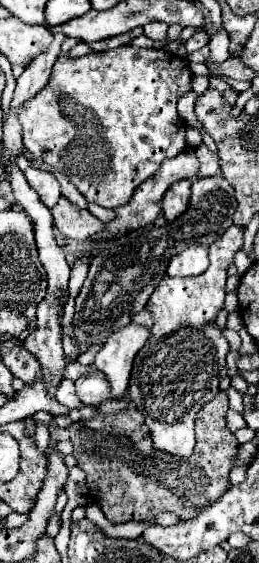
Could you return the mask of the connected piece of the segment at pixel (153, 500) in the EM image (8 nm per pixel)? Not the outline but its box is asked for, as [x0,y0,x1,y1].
[50,390,238,522]

